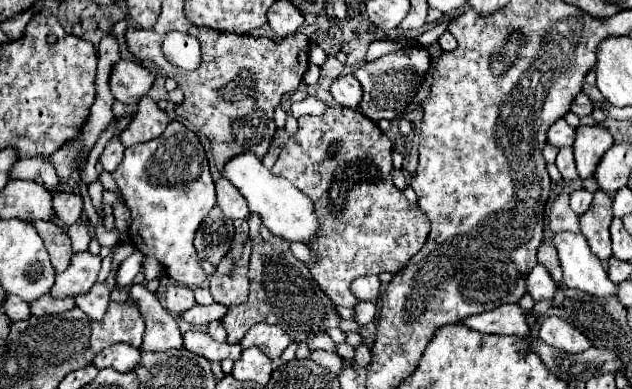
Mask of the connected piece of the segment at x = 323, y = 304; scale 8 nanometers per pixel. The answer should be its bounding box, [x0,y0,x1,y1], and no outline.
[223,213,341,343]

